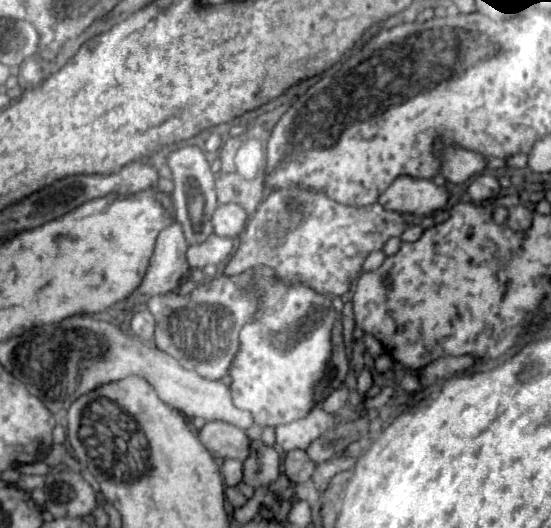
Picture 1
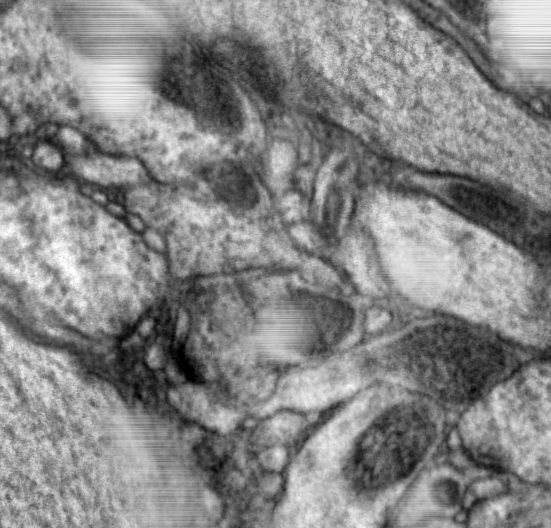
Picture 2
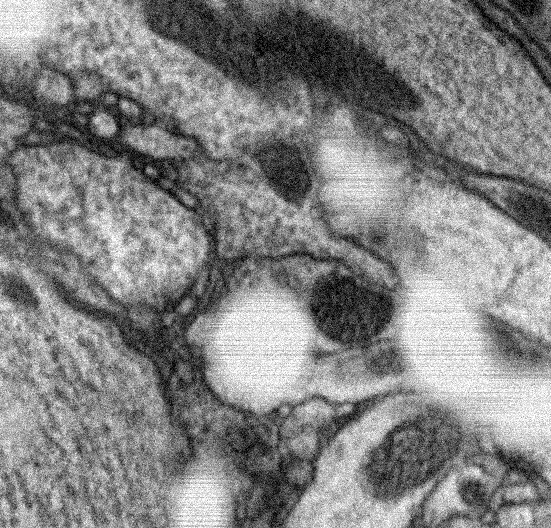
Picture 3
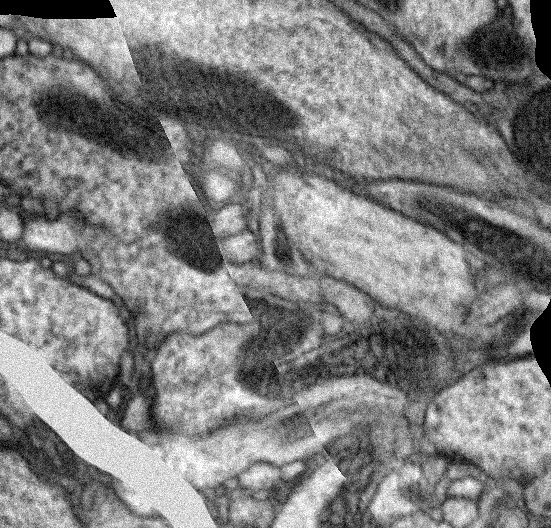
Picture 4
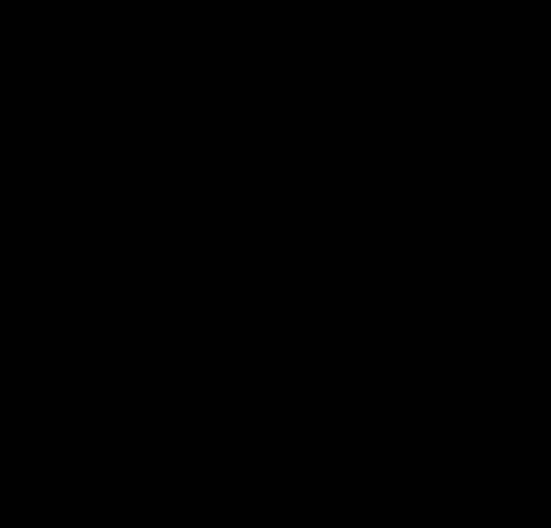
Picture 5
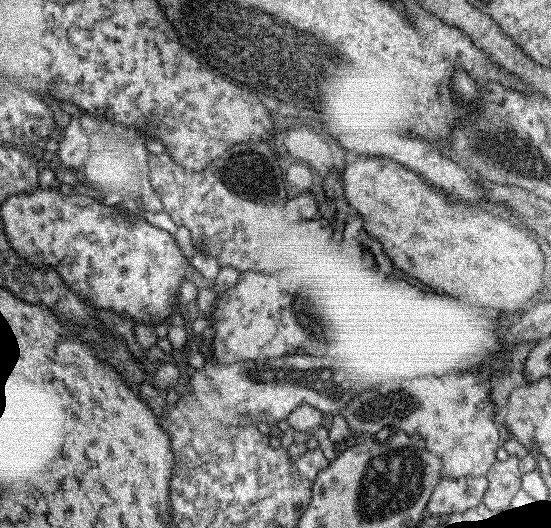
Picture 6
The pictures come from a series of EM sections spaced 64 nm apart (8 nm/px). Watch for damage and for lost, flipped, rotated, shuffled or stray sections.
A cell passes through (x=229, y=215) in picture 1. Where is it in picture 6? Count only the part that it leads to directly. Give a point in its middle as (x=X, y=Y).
(x=304, y=207)

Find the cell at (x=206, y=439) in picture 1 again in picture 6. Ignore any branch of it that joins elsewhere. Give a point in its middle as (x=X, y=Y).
(x=306, y=418)

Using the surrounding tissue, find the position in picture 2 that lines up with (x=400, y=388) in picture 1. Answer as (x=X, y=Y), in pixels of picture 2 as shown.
(x=117, y=365)

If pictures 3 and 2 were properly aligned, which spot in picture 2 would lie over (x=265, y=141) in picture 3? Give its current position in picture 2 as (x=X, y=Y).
(x=209, y=158)

